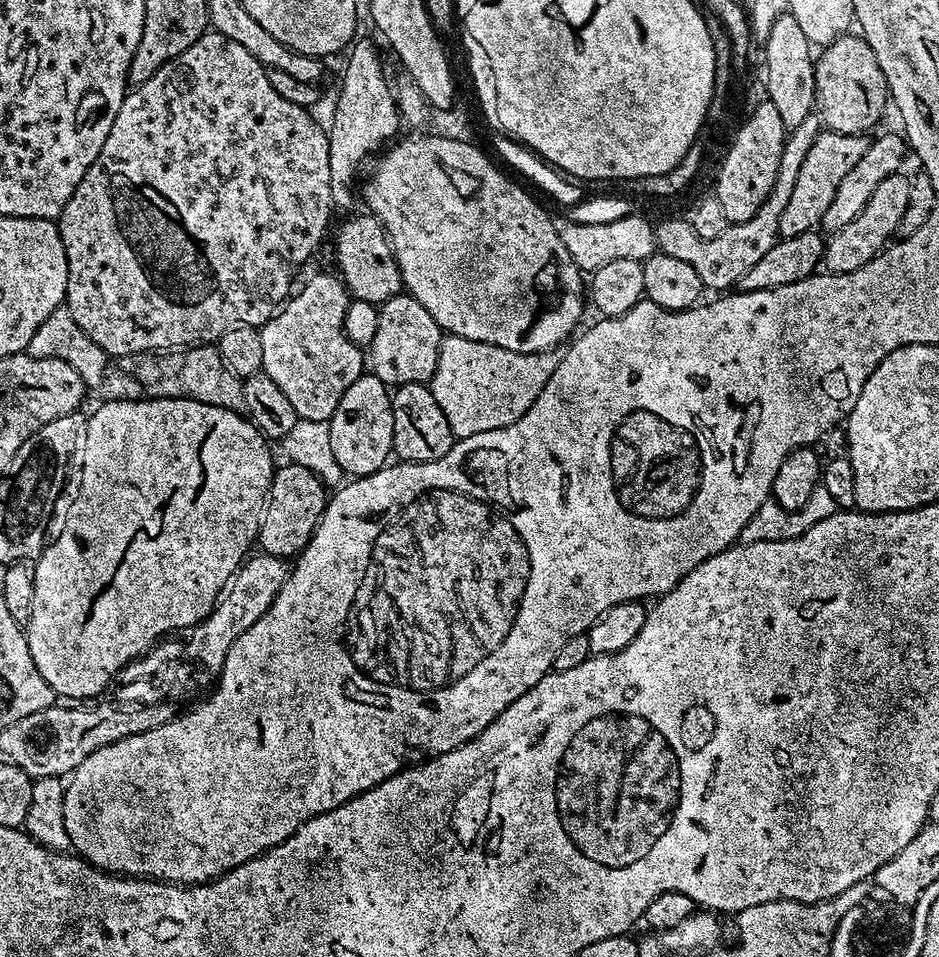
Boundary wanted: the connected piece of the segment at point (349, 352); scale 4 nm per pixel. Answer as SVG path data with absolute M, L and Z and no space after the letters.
M331 275L310 277L308 285L300 293L297 291L275 316L271 316L259 327L262 338L262 371L274 378L282 394L286 394L286 399L294 405L299 419L314 422L331 420L334 410L338 410L338 402L342 402L342 394L346 394L346 390L354 386L356 379L366 372L365 353L357 344L350 342L350 338L344 333L344 319L350 303L348 289L339 275Z

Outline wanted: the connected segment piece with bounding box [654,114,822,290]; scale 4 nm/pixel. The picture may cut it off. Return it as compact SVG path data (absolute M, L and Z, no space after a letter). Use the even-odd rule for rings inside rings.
M819 115L807 116L799 126L794 126L785 135L782 146L782 159L778 161L778 178L774 178L774 186L770 186L768 200L754 214L754 218L746 218L746 222L729 224L718 238L698 238L694 234L691 223L684 220L664 220L655 225L656 247L662 254L670 254L670 258L678 258L694 266L698 278L702 278L705 289L724 288L720 290L732 290L739 285L746 270L758 266L758 261L781 239L778 230L778 218L782 218L782 210L788 204L790 194L794 190L794 182L798 182L798 169L806 158L807 151L814 144L814 138L818 138L822 131Z

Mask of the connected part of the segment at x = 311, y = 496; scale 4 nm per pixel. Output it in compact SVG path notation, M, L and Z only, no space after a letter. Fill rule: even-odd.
M284 462L281 468L279 465L273 471L268 499L264 501L264 515L260 518L259 551L285 558L299 556L316 532L324 508L328 505L328 497L326 486L318 474L312 474L306 466L291 462Z

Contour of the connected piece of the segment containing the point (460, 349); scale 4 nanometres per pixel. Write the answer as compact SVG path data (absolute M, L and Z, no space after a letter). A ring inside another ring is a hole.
M445 335L440 341L438 366L430 381L434 402L442 406L442 414L446 414L450 422L453 437L508 428L534 406L560 358L561 353L556 350L515 352L461 336Z

